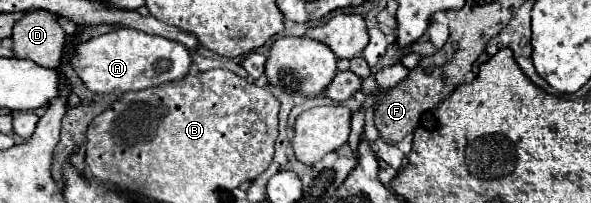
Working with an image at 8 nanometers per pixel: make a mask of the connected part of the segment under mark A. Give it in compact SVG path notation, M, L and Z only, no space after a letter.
M120 28L84 42L76 50L76 58L72 60L74 72L82 78L86 88L96 94L144 90L150 86L158 86L162 82L178 80L188 74L190 64L192 58L186 46L162 36L138 32L134 28Z

